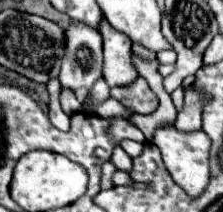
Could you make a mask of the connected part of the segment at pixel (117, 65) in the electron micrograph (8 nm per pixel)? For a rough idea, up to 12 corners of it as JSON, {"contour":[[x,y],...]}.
{"contour":[[102,17],[104,79],[130,85],[138,71],[130,61],[130,37]]}

